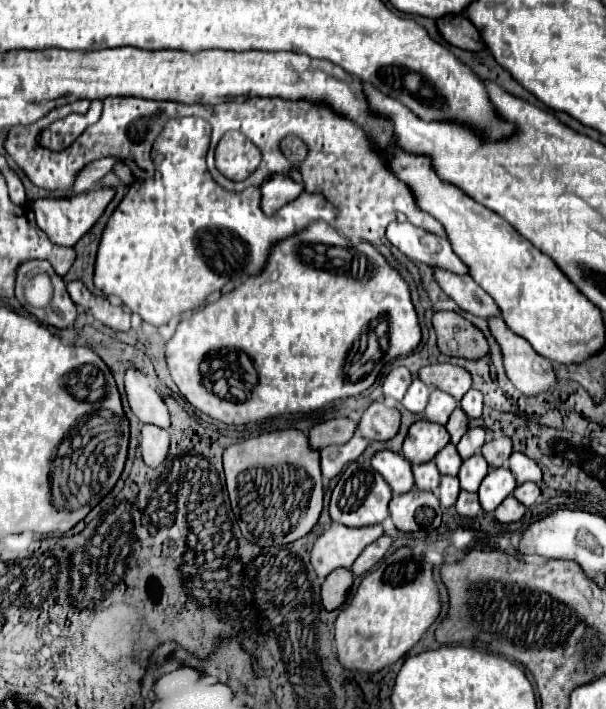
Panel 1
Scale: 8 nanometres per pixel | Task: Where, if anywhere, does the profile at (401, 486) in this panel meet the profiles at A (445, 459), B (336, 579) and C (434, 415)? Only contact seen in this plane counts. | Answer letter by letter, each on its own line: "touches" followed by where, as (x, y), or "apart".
A: apart
B: apart
C: apart

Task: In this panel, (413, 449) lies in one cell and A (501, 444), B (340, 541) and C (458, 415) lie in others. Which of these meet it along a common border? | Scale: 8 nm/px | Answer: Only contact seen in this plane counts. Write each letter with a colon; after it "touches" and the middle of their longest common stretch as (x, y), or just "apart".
A: apart
B: apart
C: touches (447, 432)

